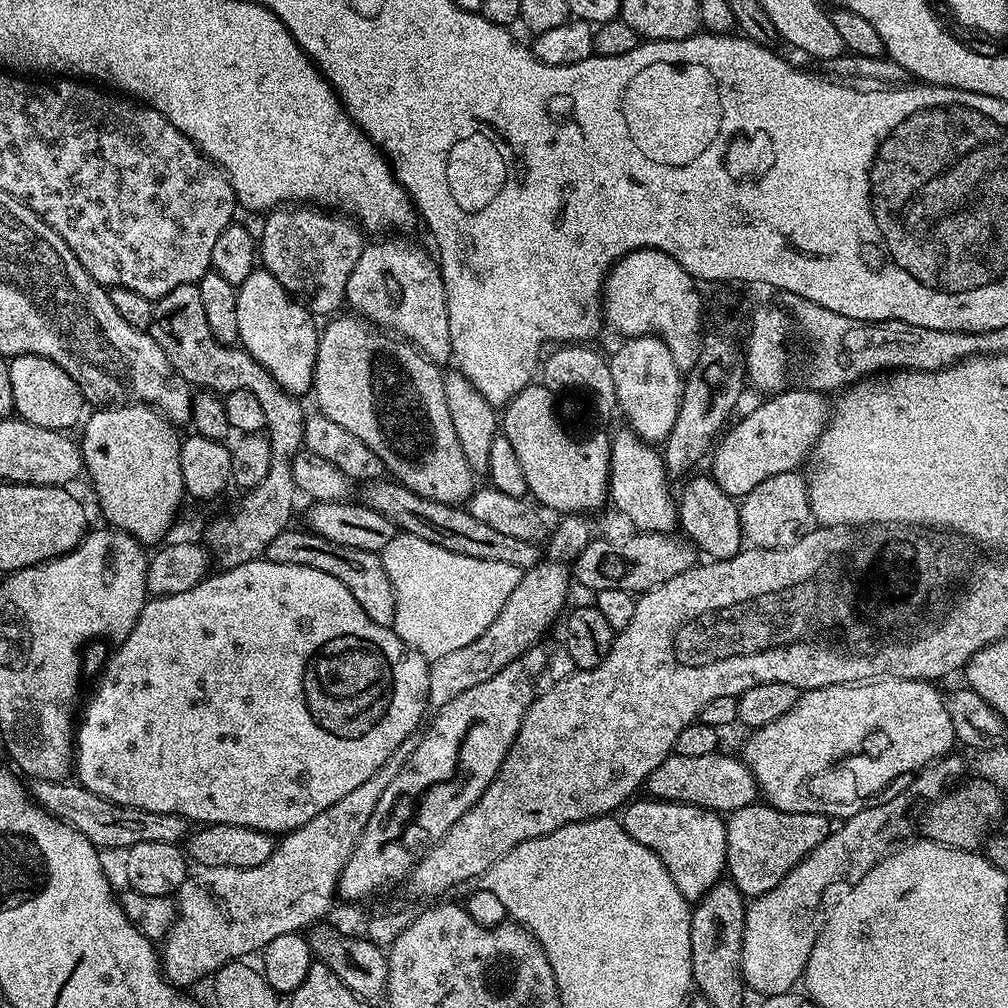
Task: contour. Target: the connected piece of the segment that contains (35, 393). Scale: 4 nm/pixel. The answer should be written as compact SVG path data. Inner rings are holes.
M26 354L14 356L8 360L8 373L10 374L10 394L12 395L12 407L19 419L30 422L34 426L42 426L46 430L64 432L81 423L85 419L86 401L82 390L54 362L50 362L41 356Z

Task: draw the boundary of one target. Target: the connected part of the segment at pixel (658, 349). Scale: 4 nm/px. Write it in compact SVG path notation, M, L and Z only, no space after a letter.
M634 336L623 343L608 360L610 378L614 378L616 408L624 411L627 427L640 439L653 446L663 445L674 430L683 398L685 381L681 370L674 362L674 354L670 354L670 346L656 336Z

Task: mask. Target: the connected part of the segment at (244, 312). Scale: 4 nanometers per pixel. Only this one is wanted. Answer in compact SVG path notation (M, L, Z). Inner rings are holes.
M263 270L252 272L250 278L246 278L246 282L238 285L236 293L238 294L239 343L244 351L250 353L266 370L270 370L274 382L278 382L278 386L286 389L291 396L300 398L303 397L303 392L311 393L320 341L318 324L312 313L282 287L278 278L274 278L274 274Z

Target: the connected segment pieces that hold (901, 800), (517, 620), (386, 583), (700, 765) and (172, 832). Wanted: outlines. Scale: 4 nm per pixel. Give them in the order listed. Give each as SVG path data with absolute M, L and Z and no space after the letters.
M896 796L885 804L881 802L869 803L867 808L854 814L849 820L844 821L841 829L829 831L828 837L802 862L774 886L766 894L755 897L744 910L744 933L742 934L742 950L740 954L740 975L744 977L744 983L749 989L757 992L757 997L777 996L783 992L791 992L801 983L804 975L804 967L810 958L810 950L814 950L814 942L820 933L820 927L824 925L826 915L826 903L824 895L836 887L836 890L847 890L853 884L862 882L862 878L882 857L887 856L905 839L908 832L908 800L904 796Z
M541 559L532 568L521 575L518 586L514 586L514 594L506 598L506 606L490 622L490 626L470 646L462 646L462 650L454 650L454 654L446 654L442 658L431 661L428 673L428 703L433 709L446 707L451 700L458 698L462 690L470 690L470 686L478 686L478 682L486 682L498 674L510 662L514 662L527 650L537 647L544 636L544 631L556 620L560 611L563 613L564 599L572 587L572 570L558 561Z
M285 530L278 534L278 538L274 538L274 542L270 542L266 553L267 560L275 564L314 566L314 570L334 574L334 578L338 578L338 582L342 582L342 586L346 586L346 590L350 590L354 598L358 598L358 606L366 610L366 618L370 618L375 624L392 625L396 617L396 595L394 586L386 574L386 566L382 566L377 553L335 544L311 530L292 531Z
M724 750L701 754L699 758L682 758L675 754L667 756L662 766L658 766L658 770L648 776L646 792L654 800L689 804L717 814L742 810L742 806L750 806L758 800L754 774L739 755L727 756Z
M32 780L30 795L51 816L57 816L74 830L78 830L97 848L121 848L127 850L138 842L181 843L190 832L190 822L184 816L160 811L142 810L138 807L122 807L108 799L86 790L78 782L63 780Z

